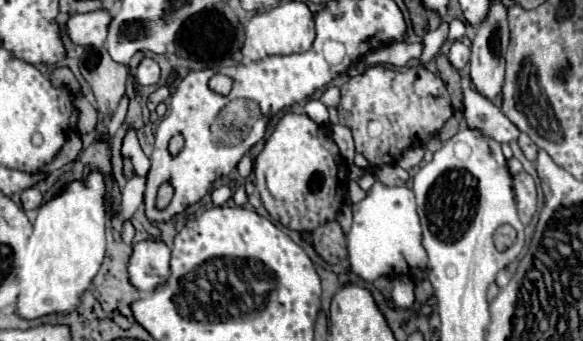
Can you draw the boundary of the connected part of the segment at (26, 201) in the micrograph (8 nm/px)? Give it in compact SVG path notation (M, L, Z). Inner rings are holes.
M26 188L22 194L20 194L20 202L22 202L22 208L24 210L34 210L42 204L42 194L38 188Z

